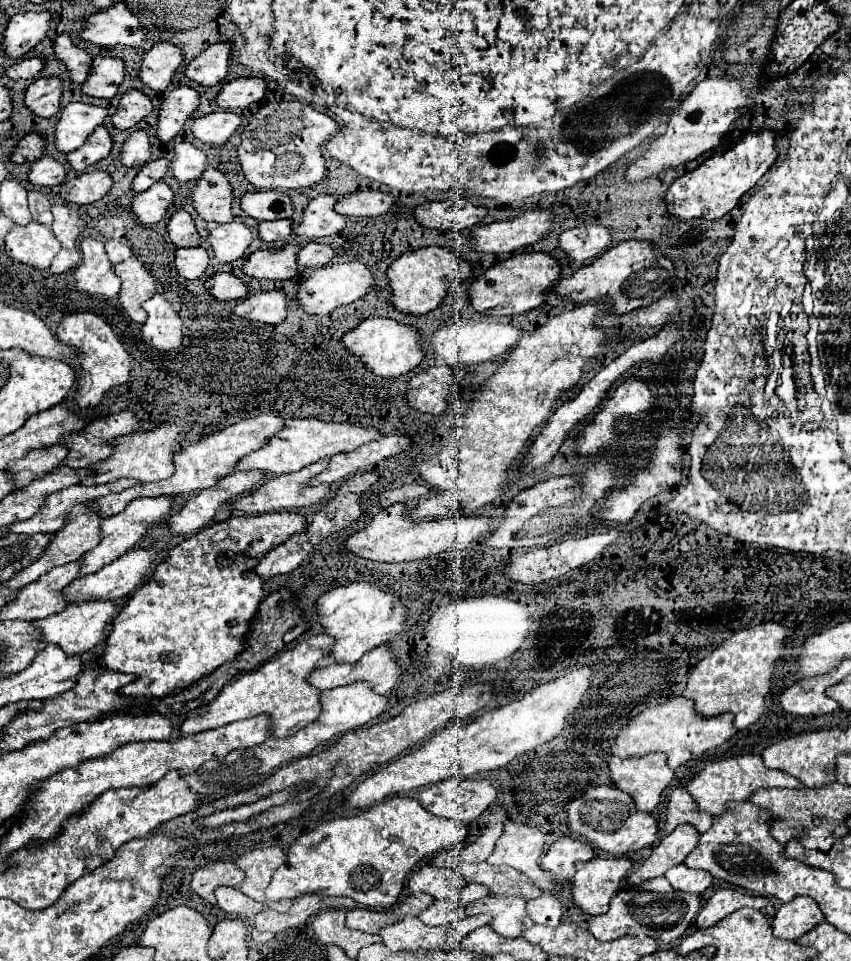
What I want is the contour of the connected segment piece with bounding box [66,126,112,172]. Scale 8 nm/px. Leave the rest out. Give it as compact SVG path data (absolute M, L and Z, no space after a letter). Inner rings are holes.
M98 126L90 136L88 140L74 152L70 152L66 158L68 158L68 164L72 166L72 170L76 172L82 172L86 170L88 166L96 164L98 160L106 158L112 150L112 138L110 138L110 132L104 128L104 126Z

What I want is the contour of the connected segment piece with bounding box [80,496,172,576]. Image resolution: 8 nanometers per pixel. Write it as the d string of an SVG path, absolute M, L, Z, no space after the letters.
M160 496L160 498L136 498L120 514L104 518L100 522L100 542L98 542L98 546L94 550L88 550L82 556L84 560L82 560L82 566L80 566L80 576L86 576L86 574L92 574L92 572L100 570L104 564L110 564L112 560L120 558L124 552L134 548L148 528L160 524L166 518L166 514L170 510L170 500L172 498L166 498L166 496Z

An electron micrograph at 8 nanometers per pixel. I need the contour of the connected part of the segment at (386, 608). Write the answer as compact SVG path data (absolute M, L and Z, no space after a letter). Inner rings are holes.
M356 582L328 590L316 600L314 610L318 624L324 628L324 634L334 638L330 658L334 658L336 664L356 662L368 650L374 650L376 646L396 638L404 630L406 620L406 610L400 604L400 598L368 582Z

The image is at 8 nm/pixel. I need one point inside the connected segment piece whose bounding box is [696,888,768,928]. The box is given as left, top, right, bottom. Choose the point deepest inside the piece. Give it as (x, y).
(723, 902)

